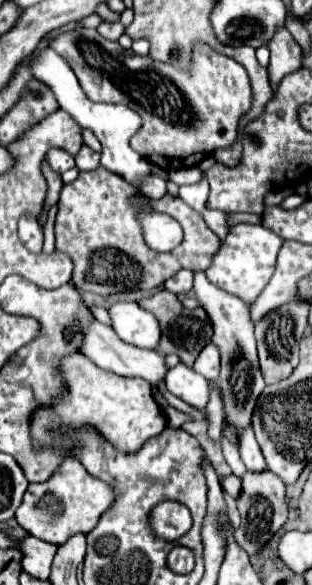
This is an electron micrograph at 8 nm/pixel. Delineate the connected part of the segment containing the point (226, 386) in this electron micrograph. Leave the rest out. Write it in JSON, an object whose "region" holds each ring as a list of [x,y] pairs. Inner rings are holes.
{"region":[[[204,272],[194,274],[194,292],[198,302],[204,306],[208,312],[212,324],[214,324],[214,336],[212,342],[220,348],[222,354],[222,370],[218,384],[222,388],[222,398],[224,398],[224,430],[222,436],[238,446],[238,432],[242,428],[252,426],[252,412],[258,402],[258,396],[262,394],[264,378],[260,374],[258,366],[258,354],[256,354],[256,340],[254,340],[254,324],[250,320],[248,304],[240,300],[238,296],[232,296],[228,292],[222,292],[214,284],[208,282]]]}

